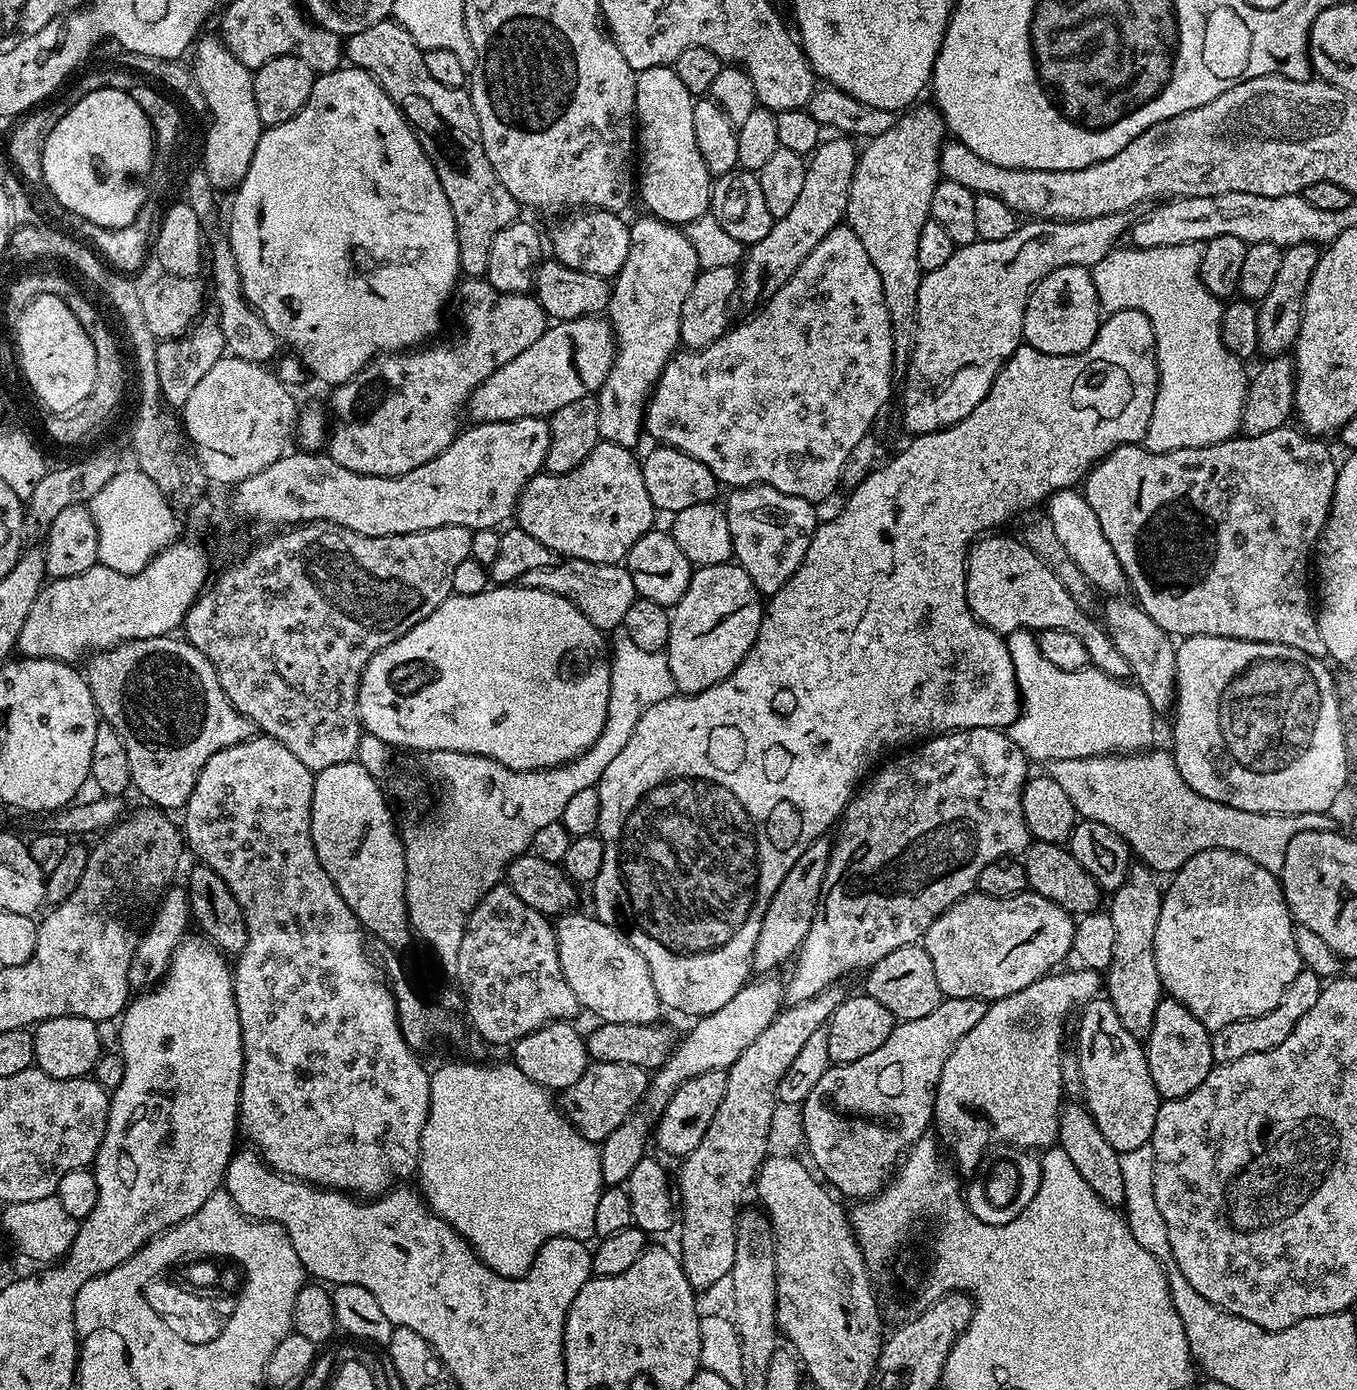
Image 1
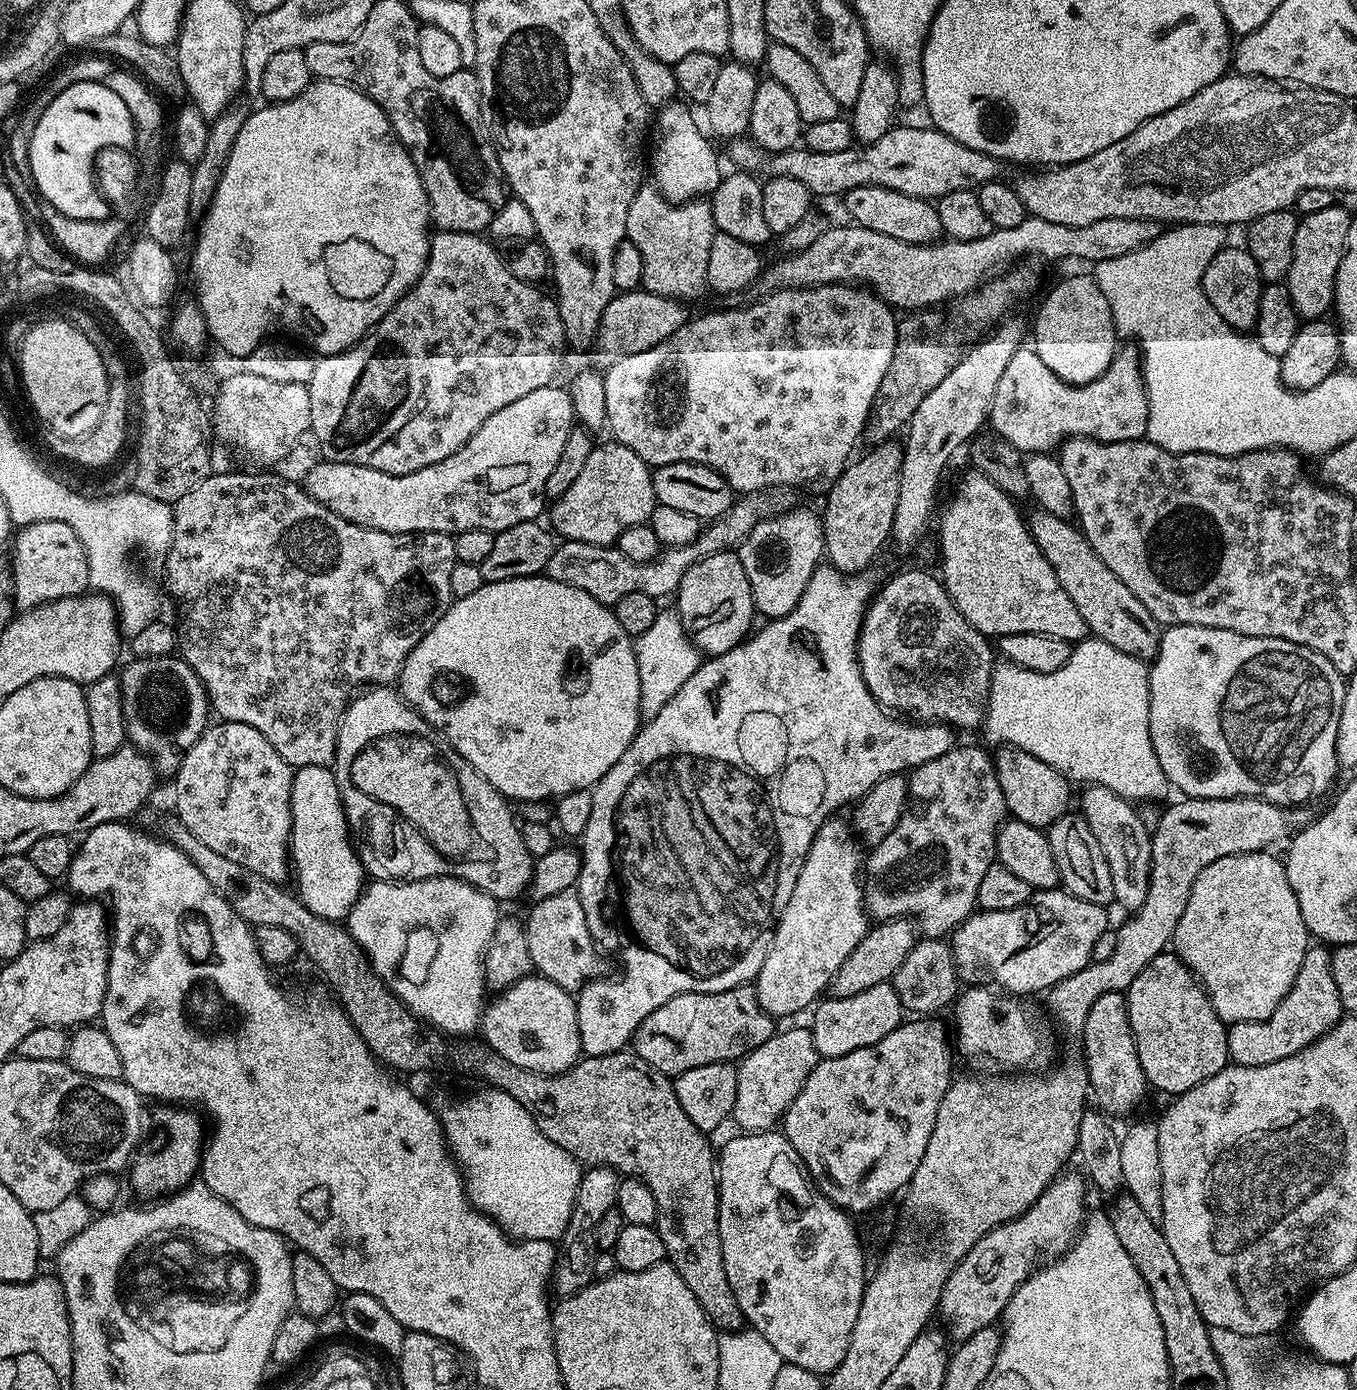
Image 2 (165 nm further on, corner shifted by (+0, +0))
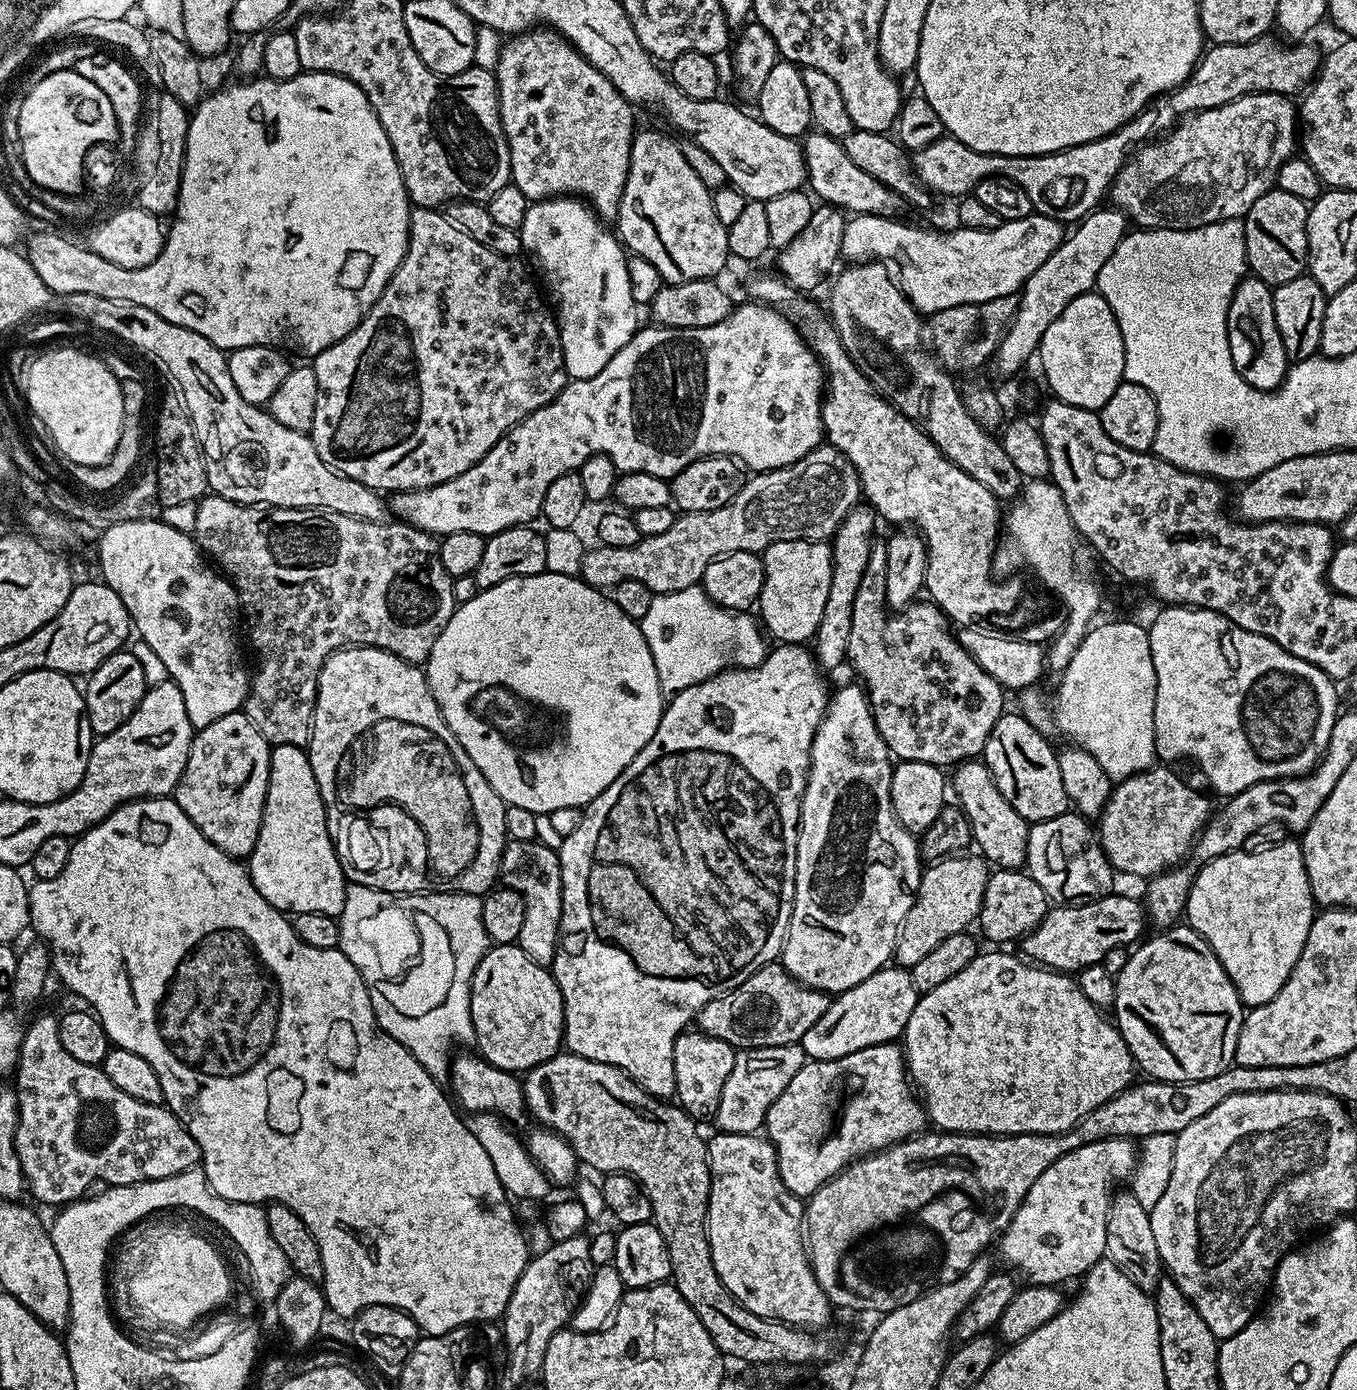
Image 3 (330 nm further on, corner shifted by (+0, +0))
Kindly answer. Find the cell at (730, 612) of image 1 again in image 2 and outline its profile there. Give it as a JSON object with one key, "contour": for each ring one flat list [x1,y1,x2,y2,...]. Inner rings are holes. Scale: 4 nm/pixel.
{"contour":[[735,551,715,552,703,556,686,574,682,574,680,587,674,593,675,611,680,613,680,621,686,634,692,640,692,645,705,657,711,658,718,654,726,654,734,646,741,644,753,631,752,616,757,615,756,603,750,590,750,578,746,578,746,570,742,570,742,562]]}

